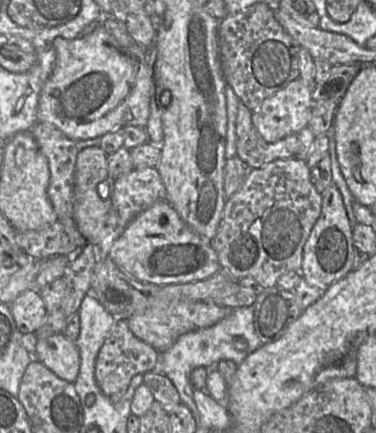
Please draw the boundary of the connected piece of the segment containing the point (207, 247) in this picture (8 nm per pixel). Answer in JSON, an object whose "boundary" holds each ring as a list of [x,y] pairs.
{"boundary":[[[167,200],[154,203],[134,217],[113,242],[108,257],[135,279],[159,285],[203,280],[221,269],[211,241],[192,230]]]}

